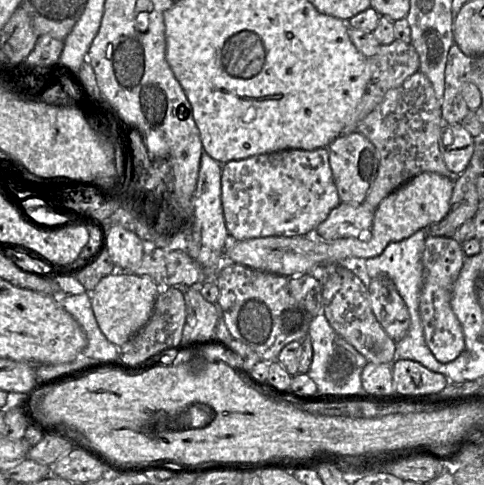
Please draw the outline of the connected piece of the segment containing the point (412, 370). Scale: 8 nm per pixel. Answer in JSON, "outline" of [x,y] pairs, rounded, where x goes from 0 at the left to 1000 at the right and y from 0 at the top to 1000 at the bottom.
{"outline":[[[822,740],[812,746],[816,810],[903,812],[926,794],[926,781],[866,746]]]}

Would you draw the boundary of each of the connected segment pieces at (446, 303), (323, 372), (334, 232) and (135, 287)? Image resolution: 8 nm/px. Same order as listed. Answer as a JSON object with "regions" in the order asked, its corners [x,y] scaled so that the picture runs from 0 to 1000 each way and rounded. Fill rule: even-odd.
{"regions":[[[[884,487],[874,520],[876,584],[868,608],[868,652],[884,715],[907,746],[940,742],[961,718],[955,672],[934,631],[934,598],[961,536],[955,501],[940,489]]],[[[667,625],[659,647],[645,654],[634,693],[647,718],[634,773],[653,790],[659,810],[758,810],[746,771],[760,742],[684,674],[667,645]]],[[[702,419],[649,474],[665,493],[740,491],[750,476],[764,476],[773,452],[771,431],[752,421]]],[[[240,559],[213,571],[186,606],[209,682],[225,703],[250,713],[308,662],[329,606],[329,588],[310,569]]]]}

